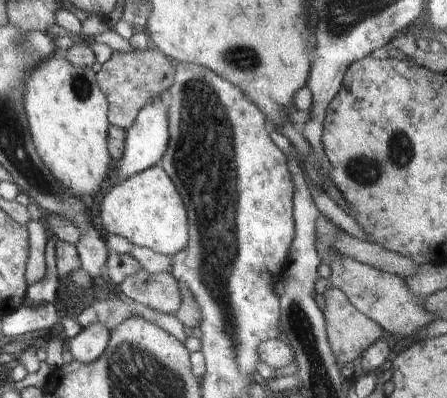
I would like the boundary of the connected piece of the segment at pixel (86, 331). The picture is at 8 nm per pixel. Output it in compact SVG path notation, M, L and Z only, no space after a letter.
M93 322L92 325L83 327L76 337L67 339L66 349L70 351L74 361L92 365L107 349L110 333L106 325Z

